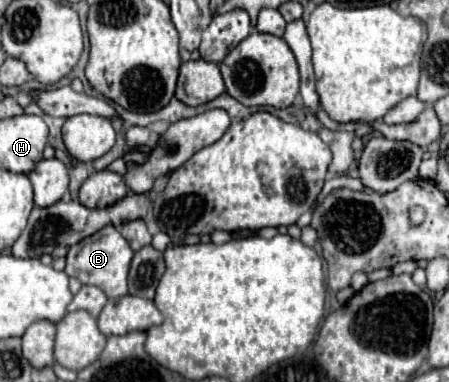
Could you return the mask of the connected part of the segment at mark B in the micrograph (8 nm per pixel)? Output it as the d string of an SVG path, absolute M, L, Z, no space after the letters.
M106 225L104 229L96 231L94 235L86 237L84 241L80 241L68 249L66 273L70 277L76 277L84 285L100 287L104 293L108 293L110 299L122 297L124 293L128 293L126 277L128 277L132 255L134 255L134 251L130 249L128 241L120 235L120 231L114 225Z

